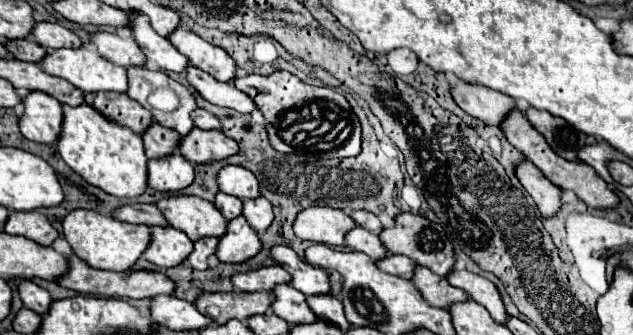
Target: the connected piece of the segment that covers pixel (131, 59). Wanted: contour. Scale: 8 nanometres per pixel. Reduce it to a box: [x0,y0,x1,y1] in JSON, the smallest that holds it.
[90,31,146,65]

